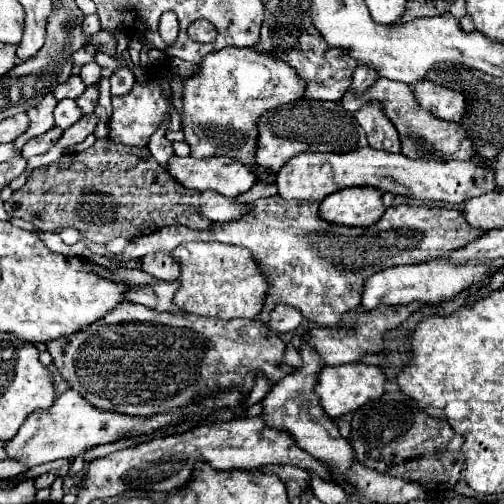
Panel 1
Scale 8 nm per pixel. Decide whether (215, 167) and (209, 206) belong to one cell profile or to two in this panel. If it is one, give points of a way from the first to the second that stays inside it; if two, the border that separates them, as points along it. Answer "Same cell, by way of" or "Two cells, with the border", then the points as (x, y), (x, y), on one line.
Two cells, with the border (200, 193), (204, 192), (204, 190), (209, 190), (219, 192), (222, 196), (227, 196), (228, 198), (235, 199)

